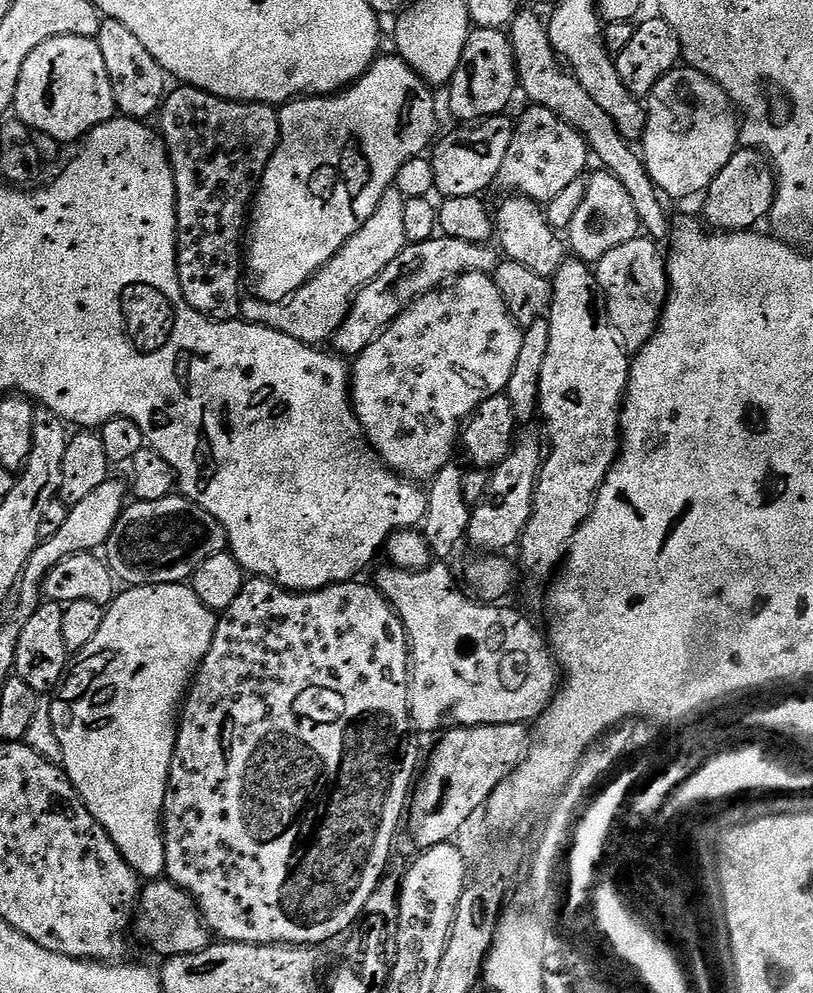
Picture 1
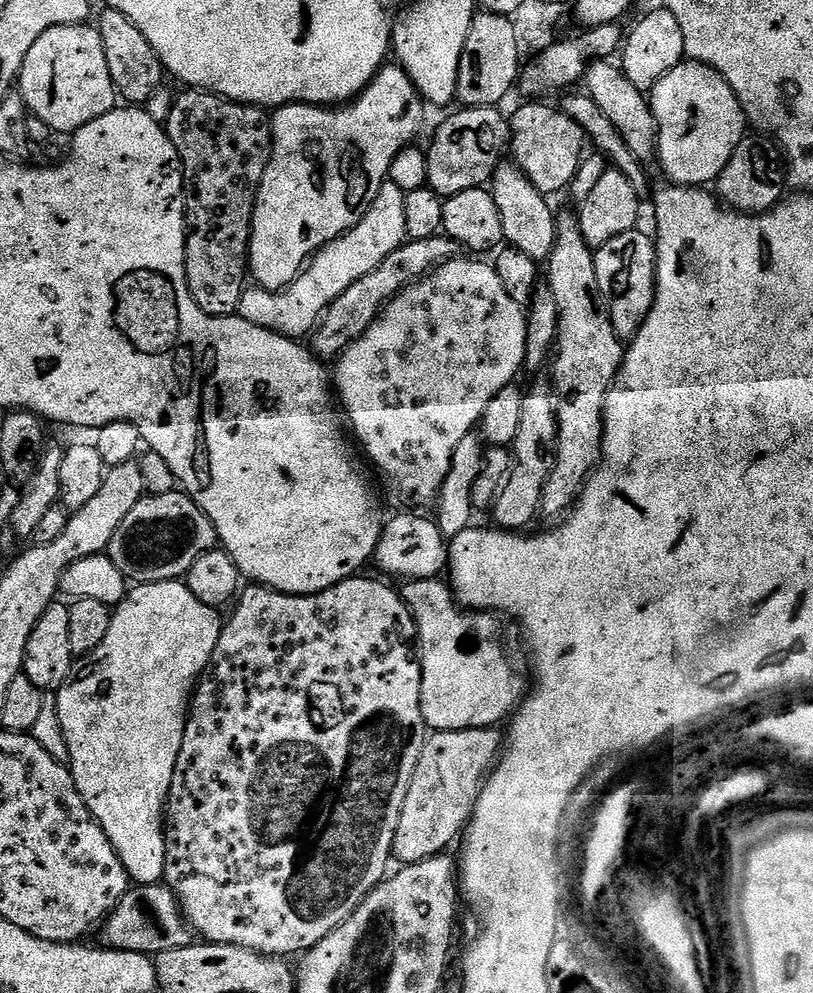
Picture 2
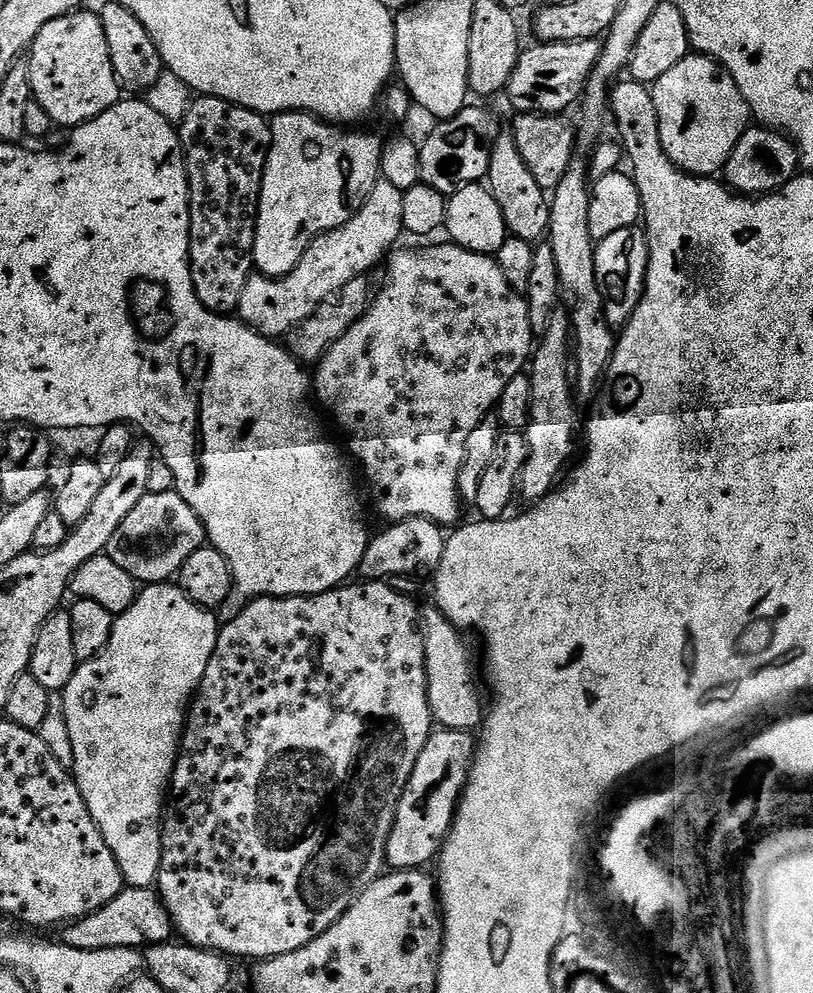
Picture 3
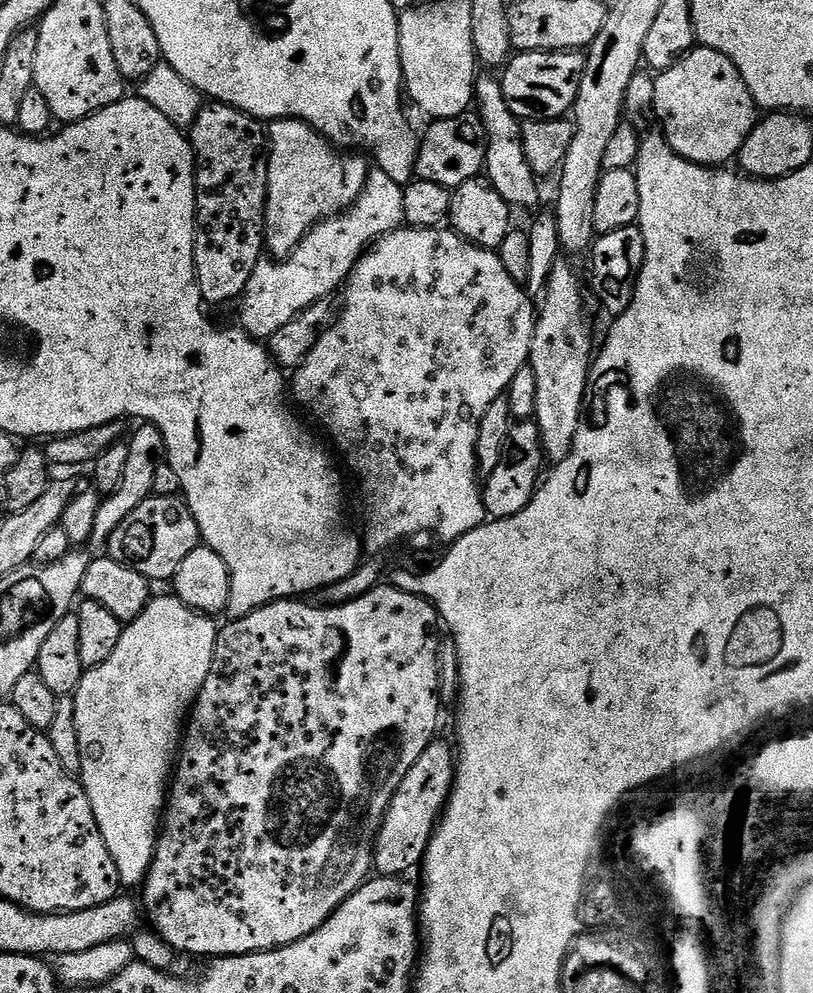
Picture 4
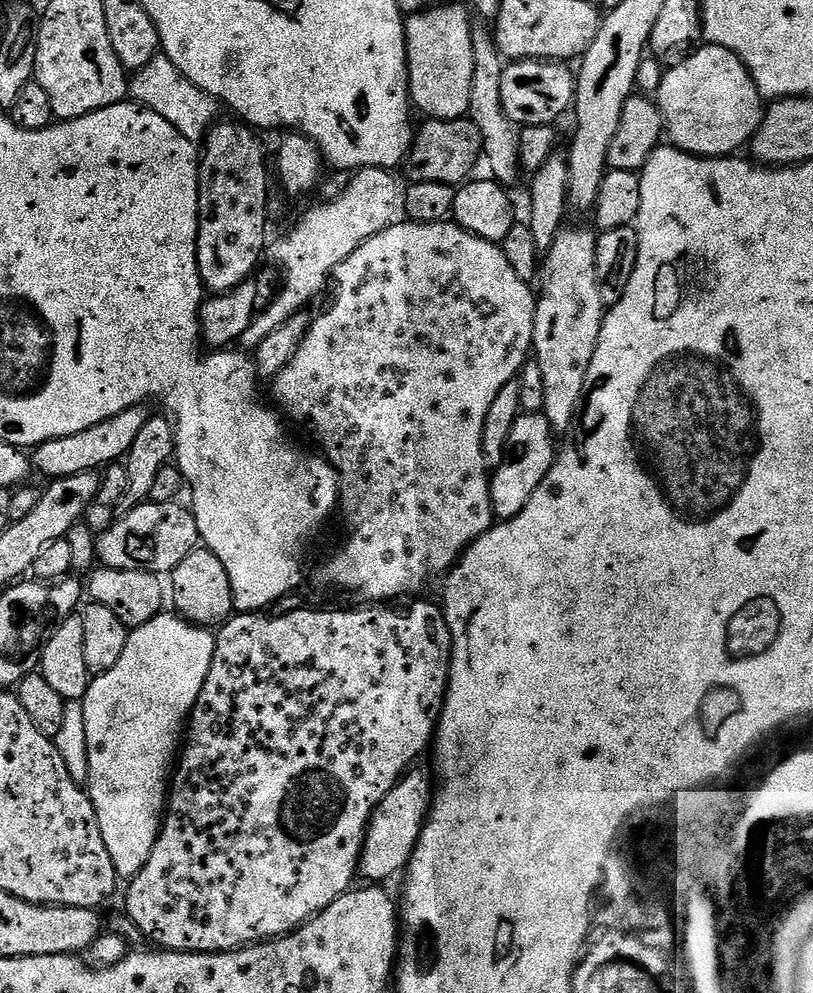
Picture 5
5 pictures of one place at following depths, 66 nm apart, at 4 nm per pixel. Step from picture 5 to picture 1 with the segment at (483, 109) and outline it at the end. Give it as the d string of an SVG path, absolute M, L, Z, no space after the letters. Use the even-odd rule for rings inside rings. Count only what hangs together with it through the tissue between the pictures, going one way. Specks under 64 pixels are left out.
M512 194L504 198L500 209L495 209L494 212L494 236L497 241L500 239L499 251L507 259L522 262L522 266L534 270L534 274L539 276L555 276L565 262L565 241L556 237L559 236L557 229L550 226L547 211L529 196Z

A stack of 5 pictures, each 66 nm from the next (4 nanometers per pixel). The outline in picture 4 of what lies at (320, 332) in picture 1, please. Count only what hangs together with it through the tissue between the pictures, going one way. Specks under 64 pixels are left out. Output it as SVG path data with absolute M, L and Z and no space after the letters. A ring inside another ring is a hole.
M373 167L366 178L362 194L358 194L356 201L345 212L312 225L295 250L279 262L262 258L258 266L254 266L254 274L250 274L250 282L238 301L239 327L252 339L267 342L274 334L278 334L278 330L282 330L282 326L286 326L286 322L299 316L311 304L327 301L328 295L347 281L365 252L377 240L404 224L403 193L402 185L394 182L390 174Z

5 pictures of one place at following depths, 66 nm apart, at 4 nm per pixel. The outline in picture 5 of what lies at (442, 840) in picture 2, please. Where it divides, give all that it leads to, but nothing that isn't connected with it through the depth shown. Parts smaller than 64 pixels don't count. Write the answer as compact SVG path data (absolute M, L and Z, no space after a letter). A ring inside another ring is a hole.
M409 771L400 783L395 784L390 794L386 794L386 798L382 798L380 805L372 812L372 819L369 820L368 830L364 834L364 848L360 851L358 869L359 875L368 879L365 881L388 882L384 880L390 879L391 876L399 877L408 867L424 829L430 797L434 792L433 785L428 785L427 778L416 771Z

